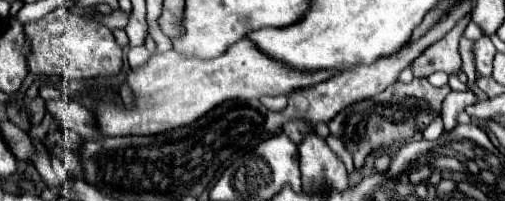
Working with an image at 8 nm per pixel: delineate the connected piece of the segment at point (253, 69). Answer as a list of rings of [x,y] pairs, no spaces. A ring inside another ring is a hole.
[[[242,38],[234,46],[226,50],[226,54],[210,60],[202,60],[196,56],[186,56],[176,50],[164,54],[152,54],[146,66],[130,70],[128,84],[134,92],[134,108],[126,108],[120,102],[100,102],[98,110],[98,130],[104,136],[146,136],[146,134],[162,134],[166,130],[174,130],[186,124],[192,124],[208,110],[216,108],[220,102],[242,98],[262,98],[262,96],[288,96],[294,90],[314,86],[332,78],[336,70],[318,70],[304,72],[292,70],[288,64],[270,58],[260,52],[258,46],[250,38]]]

